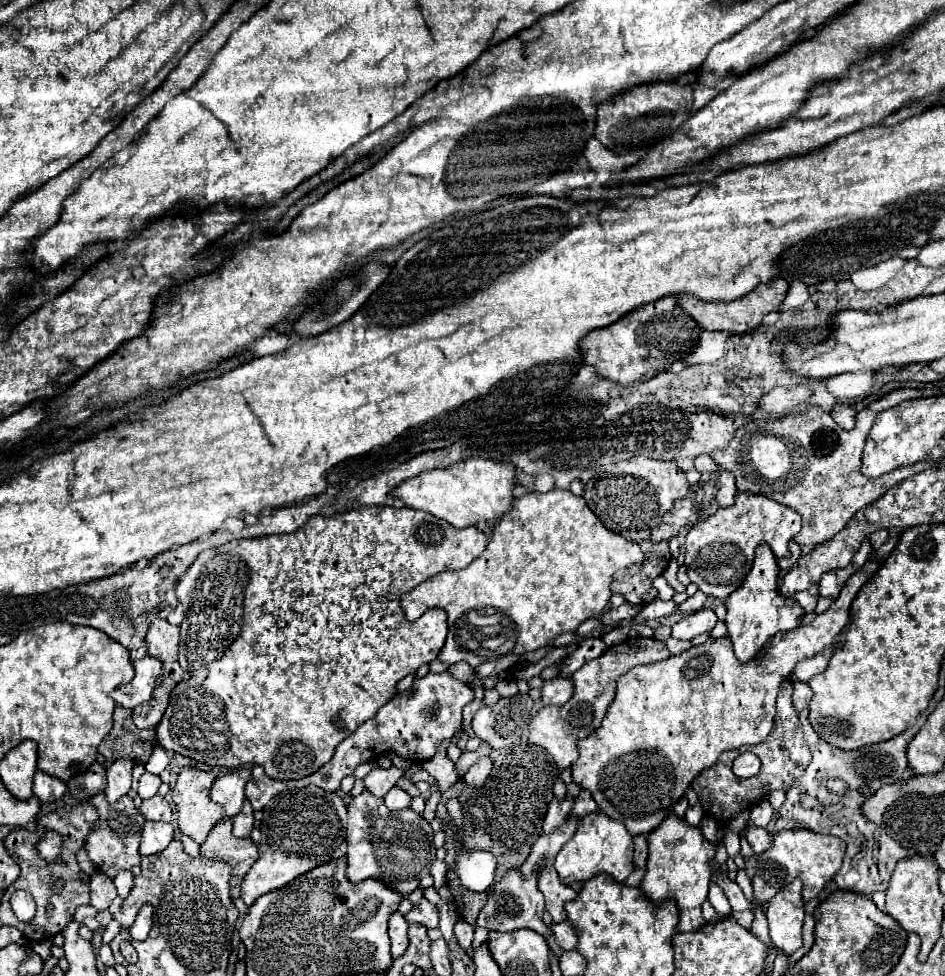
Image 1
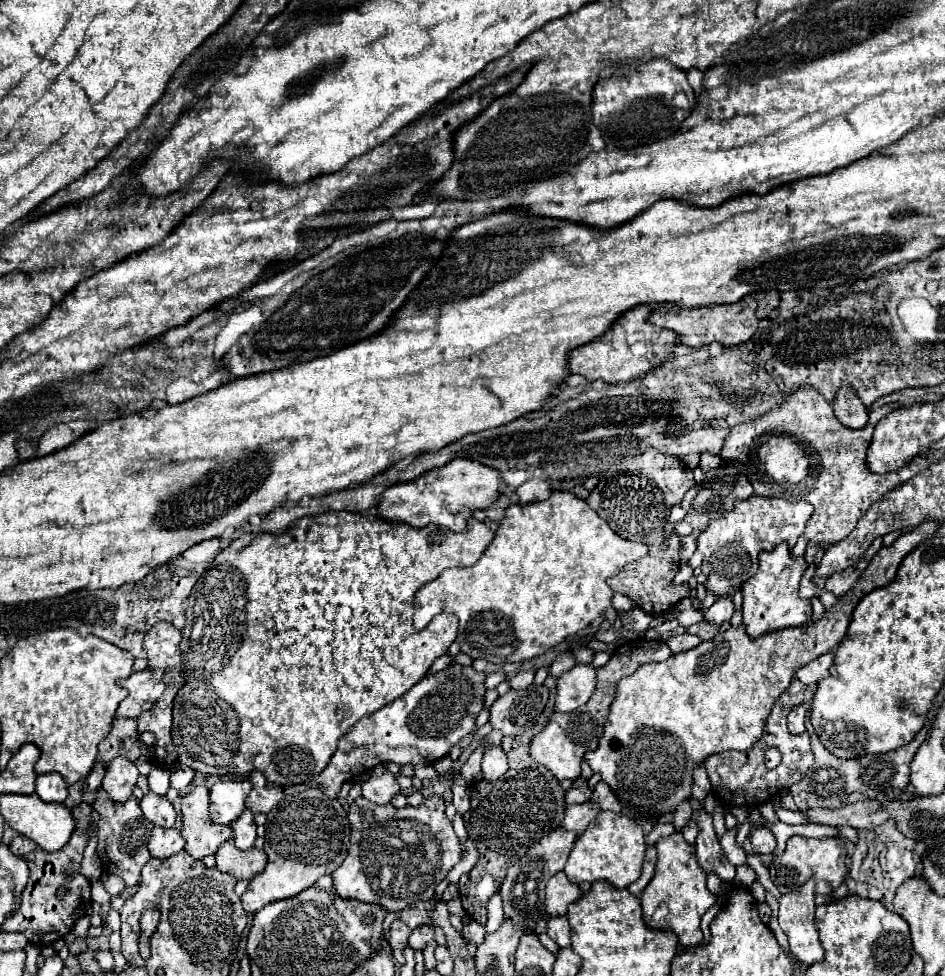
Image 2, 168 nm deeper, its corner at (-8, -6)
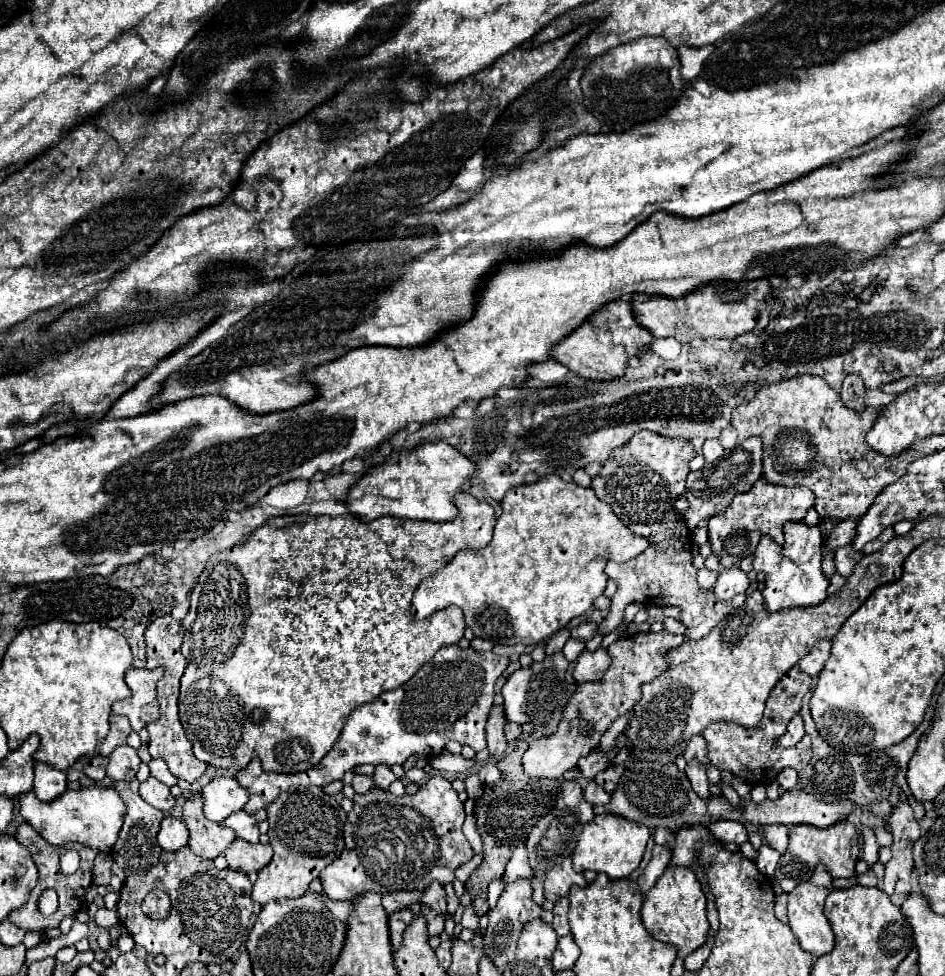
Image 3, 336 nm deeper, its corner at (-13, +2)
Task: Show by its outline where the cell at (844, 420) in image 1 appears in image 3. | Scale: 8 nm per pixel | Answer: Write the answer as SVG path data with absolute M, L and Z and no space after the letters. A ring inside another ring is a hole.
M849 374L843 380L843 388L841 388L841 400L847 408L861 412L865 410L865 384L861 384L861 378L857 374Z

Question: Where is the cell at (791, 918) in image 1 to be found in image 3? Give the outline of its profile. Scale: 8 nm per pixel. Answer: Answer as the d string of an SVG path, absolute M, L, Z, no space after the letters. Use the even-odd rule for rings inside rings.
M819 864L809 882L803 882L793 892L789 892L789 926L791 926L793 934L797 936L801 948L811 952L817 958L823 954L829 954L835 944L835 936L831 932L831 926L829 926L827 918L823 916L823 902L831 890L833 890L831 876L827 874L825 866Z

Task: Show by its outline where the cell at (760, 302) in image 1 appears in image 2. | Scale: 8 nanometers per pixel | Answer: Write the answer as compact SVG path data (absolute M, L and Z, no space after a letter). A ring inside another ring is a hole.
M768 290L768 292L752 292L748 296L744 296L744 300L736 302L736 304L722 304L722 306L712 306L712 308L694 308L694 310L672 310L666 314L660 312L652 312L648 322L660 326L660 328L668 328L674 330L680 336L682 346L690 346L690 348L702 348L706 344L712 342L720 342L724 346L738 346L748 342L754 332L758 330L760 322L768 318L768 314L772 310L776 310L780 304L780 294L776 290Z

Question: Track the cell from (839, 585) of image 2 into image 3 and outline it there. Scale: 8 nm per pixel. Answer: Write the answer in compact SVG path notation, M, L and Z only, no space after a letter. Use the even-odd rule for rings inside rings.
M851 546L839 548L839 550L835 552L835 568L837 568L837 572L839 572L843 578L847 578L847 576L853 572L853 568L855 568L855 558L857 558L857 554L855 554L855 550L853 550Z

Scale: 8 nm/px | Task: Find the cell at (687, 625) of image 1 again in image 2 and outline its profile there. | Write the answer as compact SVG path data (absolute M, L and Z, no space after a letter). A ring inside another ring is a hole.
M722 596L720 600L716 600L704 614L704 620L714 622L714 624L722 624L726 620L730 620L734 614L734 602L730 596Z

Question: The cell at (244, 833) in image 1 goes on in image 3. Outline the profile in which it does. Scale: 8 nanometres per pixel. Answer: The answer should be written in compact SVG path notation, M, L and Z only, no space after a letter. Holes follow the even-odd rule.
M245 810L235 812L233 816L229 816L223 826L229 826L235 830L237 838L247 840L247 842L259 842L259 828L257 828L257 820L253 814L247 814Z

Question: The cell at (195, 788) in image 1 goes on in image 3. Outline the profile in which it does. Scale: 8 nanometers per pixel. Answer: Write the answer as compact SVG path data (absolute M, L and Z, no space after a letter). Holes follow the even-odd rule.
M193 794L183 804L183 822L191 832L189 848L201 858L213 860L221 856L225 848L235 840L235 832L231 828L205 818L201 794Z

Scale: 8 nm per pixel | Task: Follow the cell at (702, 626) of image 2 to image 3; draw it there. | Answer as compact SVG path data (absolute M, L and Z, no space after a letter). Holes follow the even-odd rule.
M641 430L629 440L629 444L617 448L603 464L601 472L593 478L591 488L595 490L595 496L607 502L629 530L649 540L649 548L633 560L627 560L625 564L609 562L605 566L607 576L617 582L619 590L611 600L607 618L599 624L599 632L603 636L611 634L623 624L623 610L635 600L647 606L677 606L681 610L681 622L687 626L687 640L707 636L731 610L745 602L745 594L733 597L731 602L717 600L713 592L703 592L697 584L689 530L683 516L675 510L675 500L685 494L685 478L693 458L695 450L691 442Z

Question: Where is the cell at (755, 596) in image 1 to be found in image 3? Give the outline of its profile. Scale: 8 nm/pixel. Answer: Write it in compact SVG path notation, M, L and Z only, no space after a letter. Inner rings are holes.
M787 522L783 526L785 544L775 544L769 536L761 536L761 542L755 552L753 570L765 574L765 588L763 588L763 600L767 612L779 612L783 608L793 606L817 606L827 598L827 586L821 572L821 532L817 526L807 526L803 522Z

